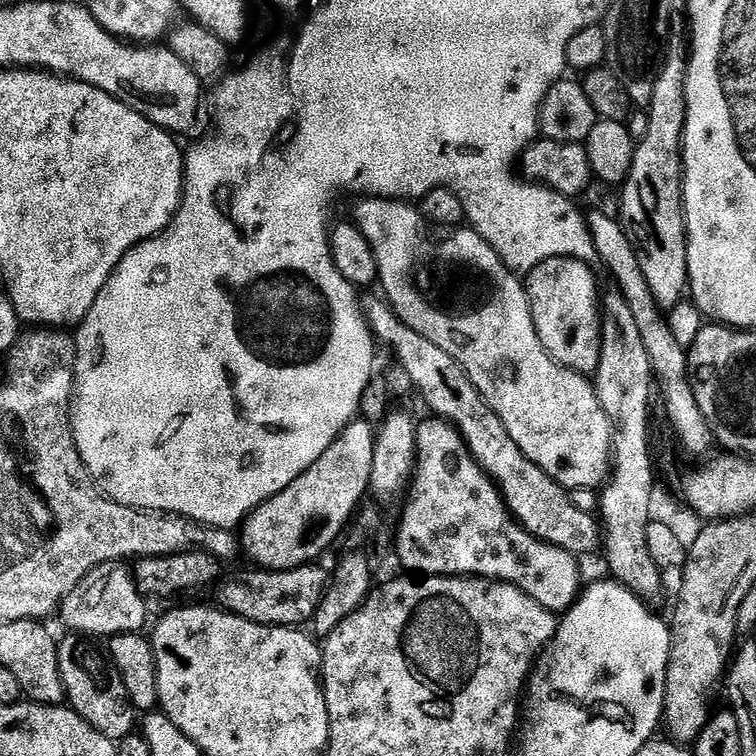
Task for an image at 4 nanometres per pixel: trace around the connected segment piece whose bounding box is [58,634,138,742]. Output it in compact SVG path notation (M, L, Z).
M72 634L66 636L68 637L61 639L58 644L58 662L67 703L86 723L94 726L94 730L98 730L113 742L120 742L120 739L130 735L132 727L135 724L137 727L138 724L138 712L126 694L122 674L118 674L111 659L103 651L80 652L76 656L77 637Z

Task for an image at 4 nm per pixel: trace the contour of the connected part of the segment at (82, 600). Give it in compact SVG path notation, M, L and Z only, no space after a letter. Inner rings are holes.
M123 563L100 564L67 595L58 616L76 634L96 634L111 638L128 632L143 631L148 618L148 602L137 588L133 571Z

